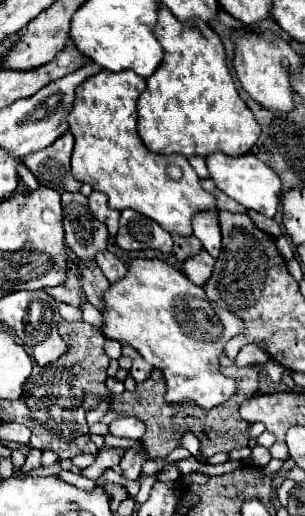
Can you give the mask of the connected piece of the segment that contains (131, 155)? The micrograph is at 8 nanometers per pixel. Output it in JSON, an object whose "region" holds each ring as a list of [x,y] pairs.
{"region":[[[102,69],[76,89],[68,115],[68,125],[74,135],[72,175],[96,191],[108,193],[112,209],[134,209],[160,223],[168,233],[186,237],[192,235],[194,213],[216,209],[216,199],[200,187],[200,179],[186,157],[178,153],[156,155],[142,143],[136,133],[136,101],[144,89],[146,79],[130,69],[120,73]]]}

